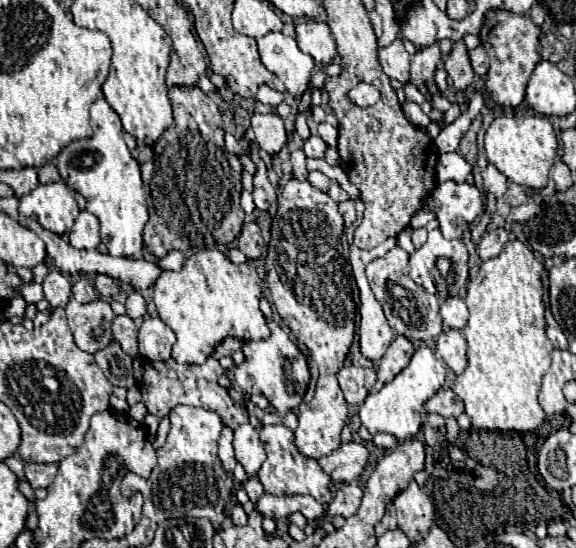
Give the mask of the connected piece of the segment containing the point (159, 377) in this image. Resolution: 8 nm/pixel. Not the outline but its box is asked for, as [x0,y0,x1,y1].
[139,355,249,429]

